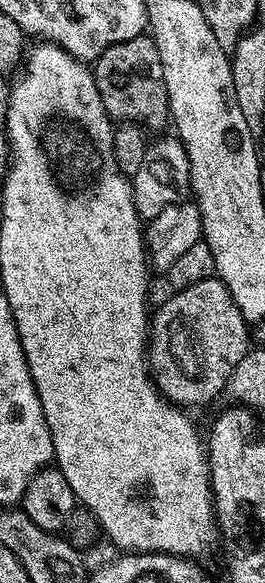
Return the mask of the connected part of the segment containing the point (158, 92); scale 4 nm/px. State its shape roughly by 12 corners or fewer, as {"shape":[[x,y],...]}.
{"shape":[[151,35],[99,53],[94,75],[113,121],[169,123]]}

